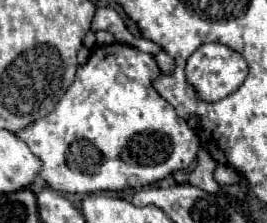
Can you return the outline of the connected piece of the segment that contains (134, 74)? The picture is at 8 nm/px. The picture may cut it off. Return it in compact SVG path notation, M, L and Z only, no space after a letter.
M123 43L97 47L89 61L77 69L75 83L67 89L57 107L43 119L19 131L19 137L29 145L33 155L43 161L41 177L51 189L61 193L101 193L101 191L123 191L129 187L143 187L169 177L175 171L187 169L199 151L199 139L195 131L175 115L175 109L151 87L159 75L159 67L153 55L141 53L139 49Z

